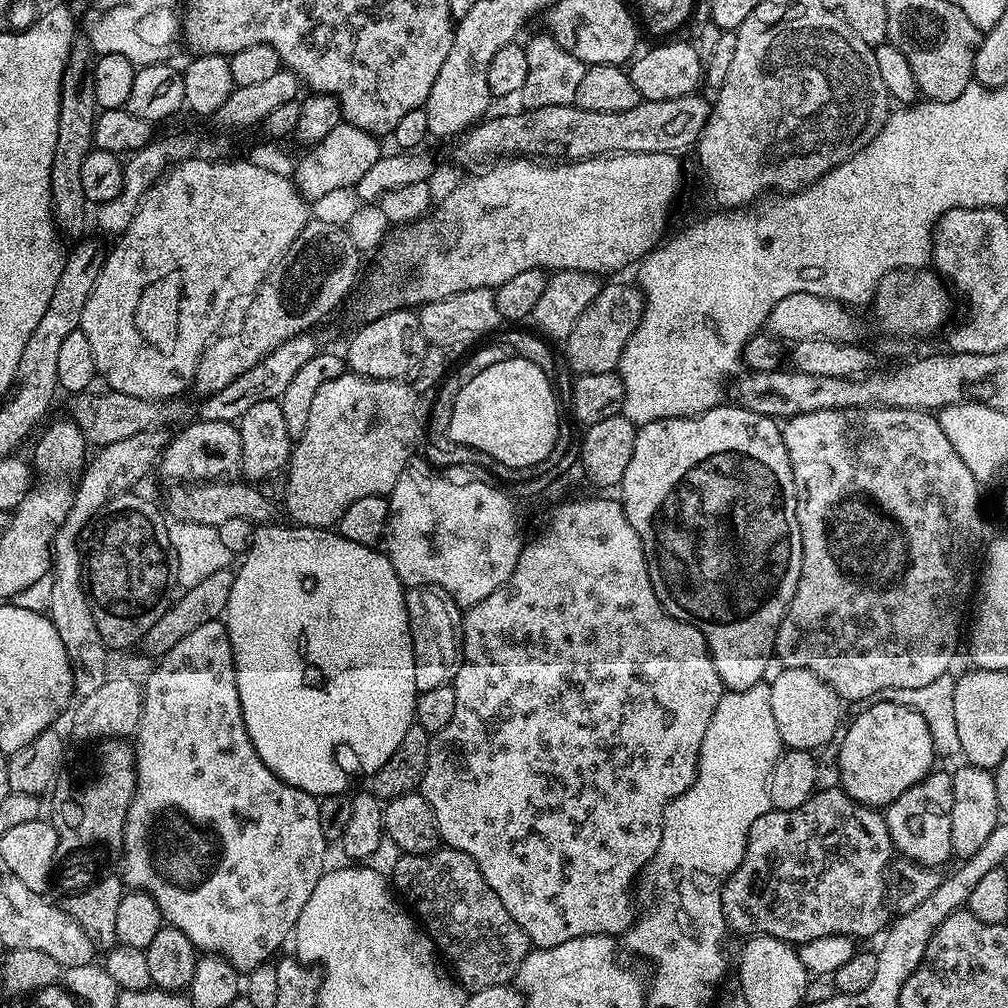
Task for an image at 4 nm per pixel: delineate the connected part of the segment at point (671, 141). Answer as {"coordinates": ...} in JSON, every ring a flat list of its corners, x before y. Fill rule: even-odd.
{"coordinates":[[701,94,670,98,669,100,641,100,638,106,630,110,617,112,599,112,577,108,575,104,562,106,542,106,520,110,517,116,496,116,485,118,472,125,455,141,456,160,460,164,476,164,483,156,491,152,507,154,512,158,543,158,548,162,571,162,590,160,593,156,615,154,617,152,637,152,638,154,683,153,683,148,691,149,700,138,700,131,708,124,708,115,712,113,712,104]]}

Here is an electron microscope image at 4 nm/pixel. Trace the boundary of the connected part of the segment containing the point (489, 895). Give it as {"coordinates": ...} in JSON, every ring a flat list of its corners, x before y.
{"coordinates":[[441,846,426,854,402,854,390,880,395,891,403,897,407,907,414,913,415,919,432,937,437,953,446,961,461,988,477,992,483,988,515,981,516,972,530,951,528,935,524,933,522,926,518,926,518,922,514,922,514,918,510,918,510,910,502,906,502,898,494,894,470,854,447,846]]}

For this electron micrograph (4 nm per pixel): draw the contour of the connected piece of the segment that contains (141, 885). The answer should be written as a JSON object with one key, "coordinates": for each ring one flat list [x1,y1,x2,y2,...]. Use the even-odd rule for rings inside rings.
{"coordinates":[[223,619,210,620,195,627,172,650,159,657,157,664,160,665,149,674,148,681,143,681,144,705,140,726,134,733,136,793,130,802,124,823,122,879,129,889,148,892,150,898,158,902,158,910,164,915,165,921,171,927,182,930,182,934,186,934,186,938,190,938,190,942,201,953,222,956,241,973,246,974,251,968,271,961,277,955,275,952,287,940,289,943,298,922,298,914,302,914,302,906,306,906,310,894,314,894,314,886,318,886,326,871,324,855,327,854,330,844,322,834,322,822,318,822,320,800,278,778,264,765,262,758,258,758,258,750,254,750,254,742,250,742,250,734,242,718,228,625]]}

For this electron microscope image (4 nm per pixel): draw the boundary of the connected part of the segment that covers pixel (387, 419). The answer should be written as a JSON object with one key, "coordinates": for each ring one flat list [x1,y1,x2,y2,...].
{"coordinates":[[345,370,338,378,322,382,314,402,310,405,310,419,306,430,295,441,288,458,288,485,282,501,288,507,291,519,306,528,327,528,339,525,342,514,358,498,387,497,394,490,394,482,413,459,412,447,416,435,422,432,420,401,411,383,404,380,379,380,366,378,351,370]]}

